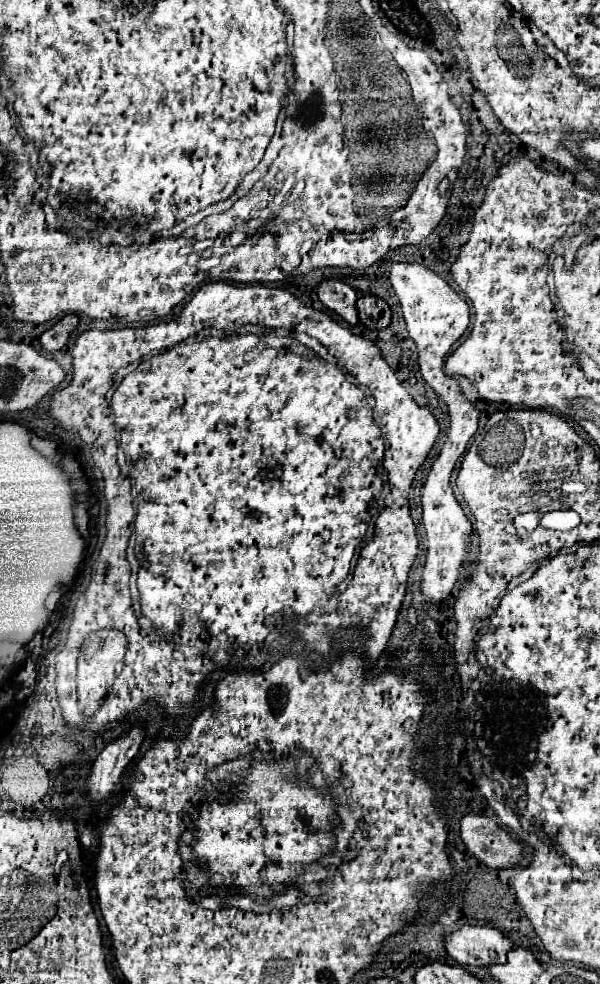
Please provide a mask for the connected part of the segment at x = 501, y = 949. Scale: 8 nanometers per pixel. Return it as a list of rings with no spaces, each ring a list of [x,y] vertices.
[[[462,926],[444,936],[446,952],[458,964],[486,966],[506,960],[506,952],[514,946],[492,926]]]

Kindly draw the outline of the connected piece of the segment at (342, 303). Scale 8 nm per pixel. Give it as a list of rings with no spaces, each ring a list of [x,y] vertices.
[[[322,280],[318,284],[318,298],[326,308],[340,314],[346,322],[350,324],[358,322],[358,312],[356,312],[358,292],[352,286],[340,280]]]

